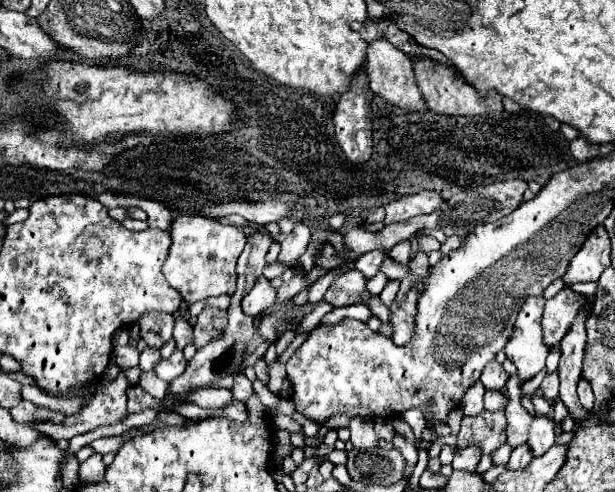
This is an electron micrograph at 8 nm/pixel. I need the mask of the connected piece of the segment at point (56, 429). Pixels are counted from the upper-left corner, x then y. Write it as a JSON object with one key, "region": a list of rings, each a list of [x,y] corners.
{"region":[[[121,372],[115,380],[101,382],[95,390],[95,396],[89,400],[89,404],[79,414],[67,416],[61,424],[45,422],[45,424],[29,424],[29,426],[45,432],[53,440],[59,440],[59,438],[69,440],[77,434],[95,430],[97,426],[119,424],[129,414],[127,398],[125,398],[127,386],[129,386],[129,382],[125,378],[125,372]]]}

